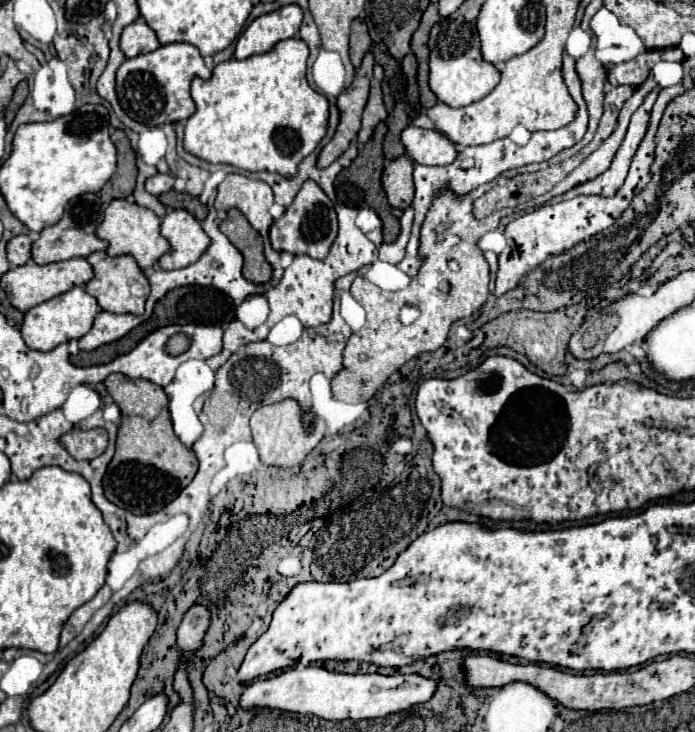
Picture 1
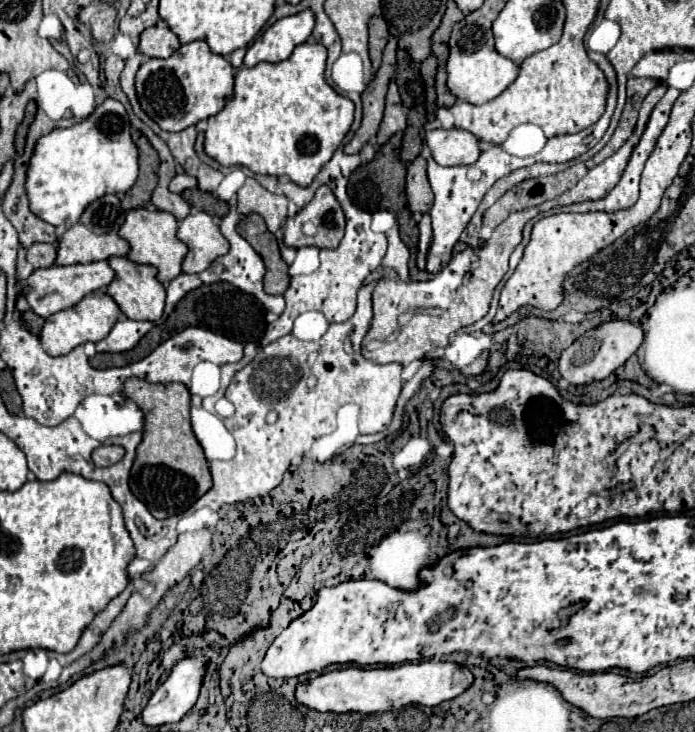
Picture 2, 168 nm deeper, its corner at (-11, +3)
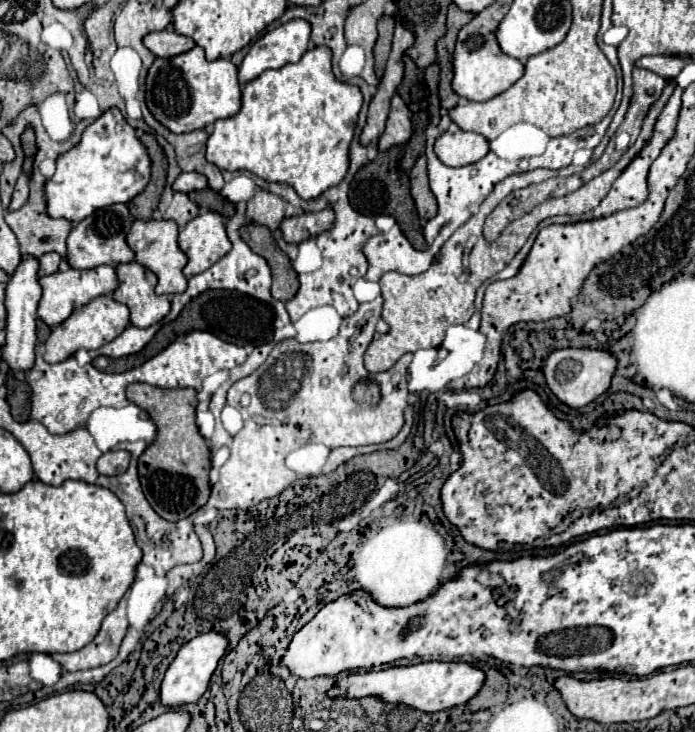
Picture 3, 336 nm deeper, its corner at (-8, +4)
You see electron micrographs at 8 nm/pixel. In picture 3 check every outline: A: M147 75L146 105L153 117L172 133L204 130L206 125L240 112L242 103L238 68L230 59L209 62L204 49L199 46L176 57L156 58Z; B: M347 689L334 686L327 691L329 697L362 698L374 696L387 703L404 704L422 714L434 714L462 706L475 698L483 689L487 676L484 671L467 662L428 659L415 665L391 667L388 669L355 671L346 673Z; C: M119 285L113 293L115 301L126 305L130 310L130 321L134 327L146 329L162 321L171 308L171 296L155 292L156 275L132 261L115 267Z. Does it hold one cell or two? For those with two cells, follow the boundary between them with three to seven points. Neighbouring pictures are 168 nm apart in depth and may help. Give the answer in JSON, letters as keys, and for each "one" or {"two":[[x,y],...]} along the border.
{"A":"one","B":"one","C":"one"}

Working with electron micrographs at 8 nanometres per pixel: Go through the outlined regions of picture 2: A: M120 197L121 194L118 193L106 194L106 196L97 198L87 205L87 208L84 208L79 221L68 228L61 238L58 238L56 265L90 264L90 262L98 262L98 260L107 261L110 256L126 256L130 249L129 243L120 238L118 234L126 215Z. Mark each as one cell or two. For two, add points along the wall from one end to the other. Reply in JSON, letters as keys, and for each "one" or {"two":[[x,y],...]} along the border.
{"A":"one"}

